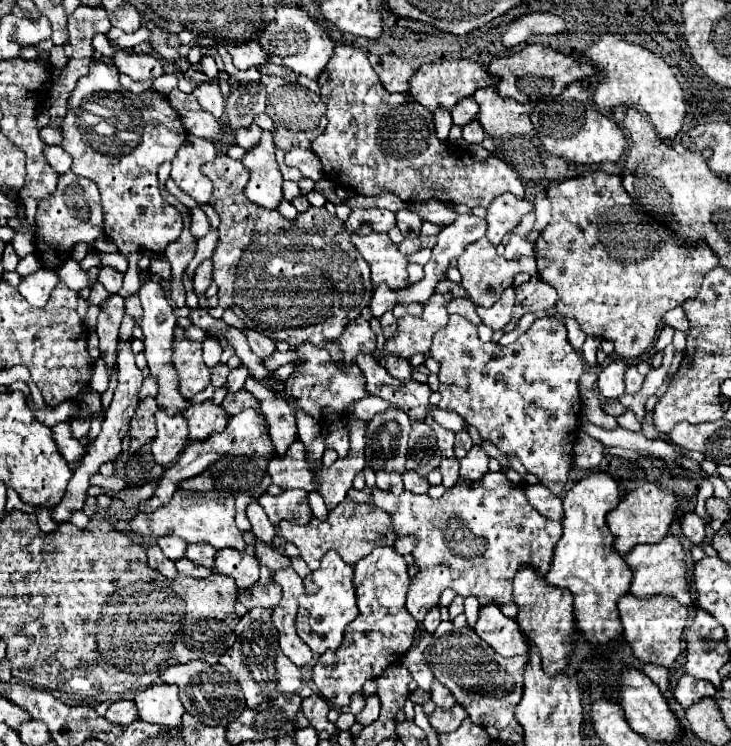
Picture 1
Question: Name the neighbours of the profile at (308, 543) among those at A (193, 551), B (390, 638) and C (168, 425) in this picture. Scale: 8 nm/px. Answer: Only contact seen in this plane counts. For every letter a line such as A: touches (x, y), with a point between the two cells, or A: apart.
A: apart
B: touches (372, 550)
C: apart

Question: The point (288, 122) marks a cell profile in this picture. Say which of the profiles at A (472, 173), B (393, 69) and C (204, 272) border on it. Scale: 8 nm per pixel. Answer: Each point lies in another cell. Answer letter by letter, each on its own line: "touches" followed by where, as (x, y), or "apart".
A: touches (324, 116)
B: apart
C: apart

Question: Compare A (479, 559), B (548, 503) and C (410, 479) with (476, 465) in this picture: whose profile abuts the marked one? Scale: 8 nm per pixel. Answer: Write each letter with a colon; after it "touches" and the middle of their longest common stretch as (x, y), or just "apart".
A: touches (475, 480)
B: apart
C: apart

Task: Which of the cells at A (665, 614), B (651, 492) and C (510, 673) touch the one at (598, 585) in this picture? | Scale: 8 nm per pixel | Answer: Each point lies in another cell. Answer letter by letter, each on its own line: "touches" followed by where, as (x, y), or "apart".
A: touches (618, 613)
B: touches (610, 529)
C: apart

